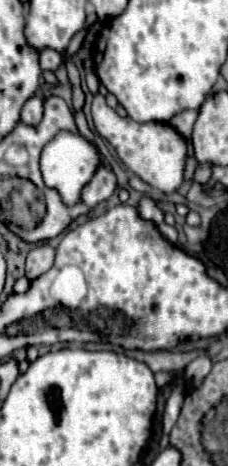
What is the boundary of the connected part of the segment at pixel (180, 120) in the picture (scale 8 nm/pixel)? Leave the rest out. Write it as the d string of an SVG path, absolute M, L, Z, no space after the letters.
M185 110L185 112L181 112L181 114L175 114L175 116L169 120L169 124L171 124L185 140L189 140L189 134L191 134L191 130L193 130L195 118L197 118L197 110Z

